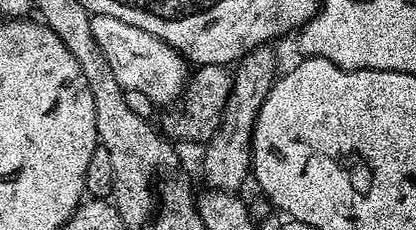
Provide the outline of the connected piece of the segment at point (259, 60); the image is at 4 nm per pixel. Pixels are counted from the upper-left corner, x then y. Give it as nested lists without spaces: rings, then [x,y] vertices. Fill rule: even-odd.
[[[270,45],[259,46],[239,59],[234,67],[231,90],[226,94],[220,126],[216,134],[205,143],[207,151],[203,154],[203,174],[207,177],[206,185],[212,190],[239,192],[249,182],[252,173],[251,137],[257,112],[261,112],[261,104],[265,104],[265,96],[269,96],[271,85],[277,77],[275,54],[271,49]]]

